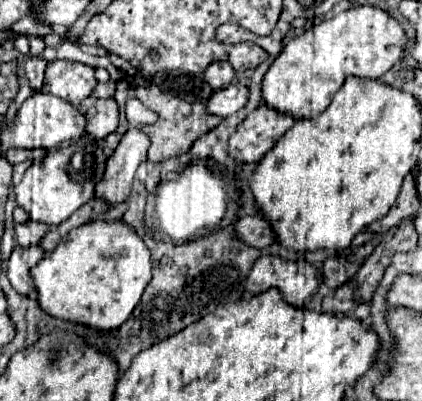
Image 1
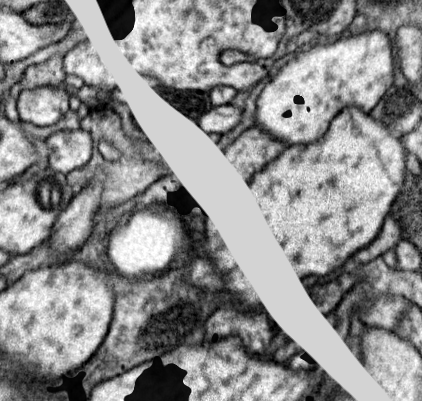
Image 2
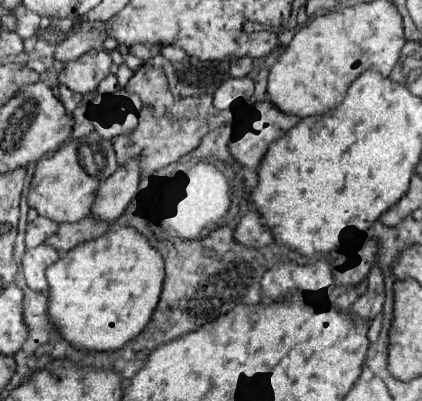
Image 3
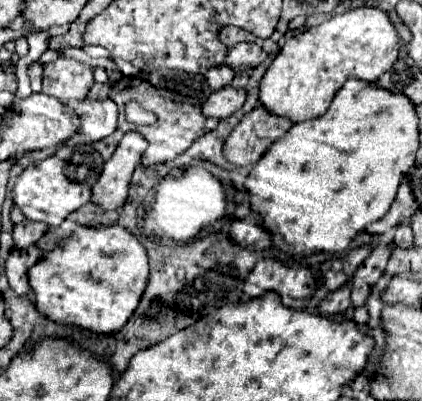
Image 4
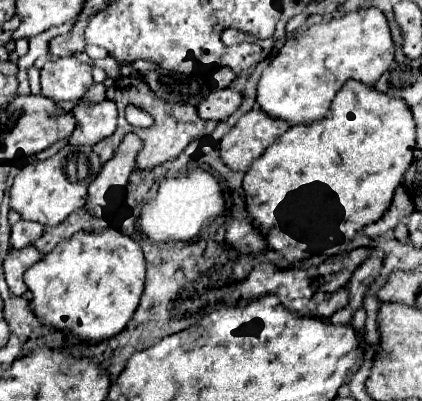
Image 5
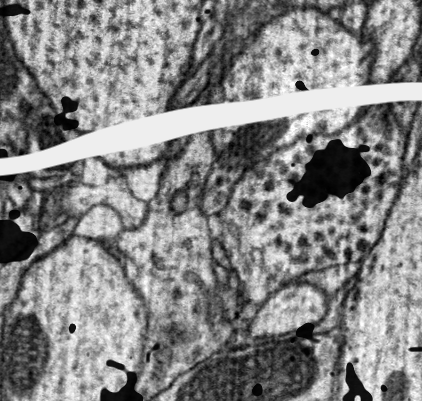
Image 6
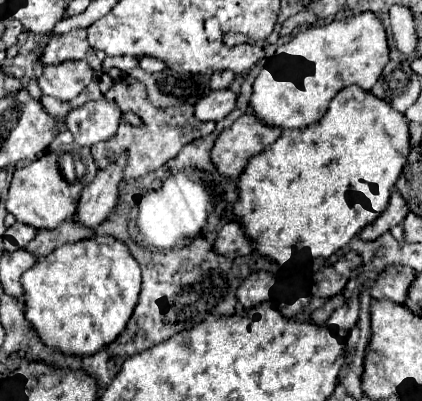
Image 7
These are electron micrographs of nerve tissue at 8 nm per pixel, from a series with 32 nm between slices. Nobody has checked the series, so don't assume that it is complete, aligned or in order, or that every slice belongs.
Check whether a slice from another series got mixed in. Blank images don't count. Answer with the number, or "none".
6

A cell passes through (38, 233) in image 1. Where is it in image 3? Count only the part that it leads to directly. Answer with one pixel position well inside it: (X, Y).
(36, 232)

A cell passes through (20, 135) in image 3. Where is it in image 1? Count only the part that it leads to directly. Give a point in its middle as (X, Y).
(44, 121)

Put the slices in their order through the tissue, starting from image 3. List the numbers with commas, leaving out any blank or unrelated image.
3, 7, 2, 5, 4, 1

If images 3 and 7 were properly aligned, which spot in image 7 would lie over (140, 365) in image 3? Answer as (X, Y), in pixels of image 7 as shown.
(112, 375)

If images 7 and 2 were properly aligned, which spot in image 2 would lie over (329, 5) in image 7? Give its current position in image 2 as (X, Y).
(335, 25)

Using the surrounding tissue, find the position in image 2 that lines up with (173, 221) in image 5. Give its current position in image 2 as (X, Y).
(142, 253)

